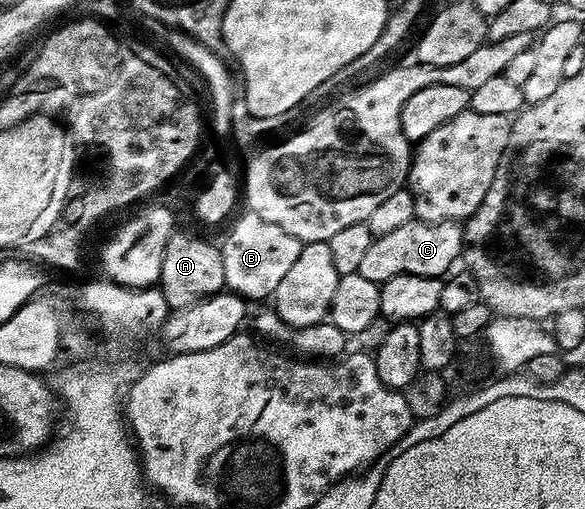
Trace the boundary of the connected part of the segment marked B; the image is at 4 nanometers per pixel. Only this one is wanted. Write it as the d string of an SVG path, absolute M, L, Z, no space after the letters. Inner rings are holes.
M245 210L233 224L225 244L220 245L223 258L223 278L225 288L246 301L272 297L273 292L283 282L287 270L299 258L302 242L291 234L279 230L279 226L263 222L259 214Z

